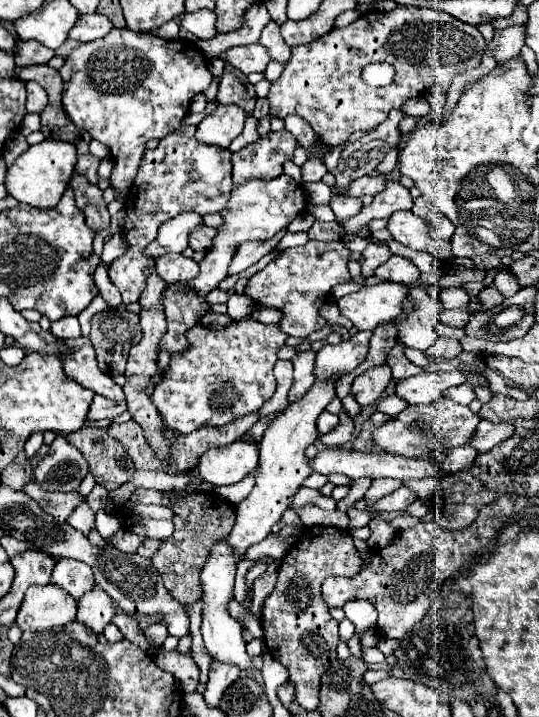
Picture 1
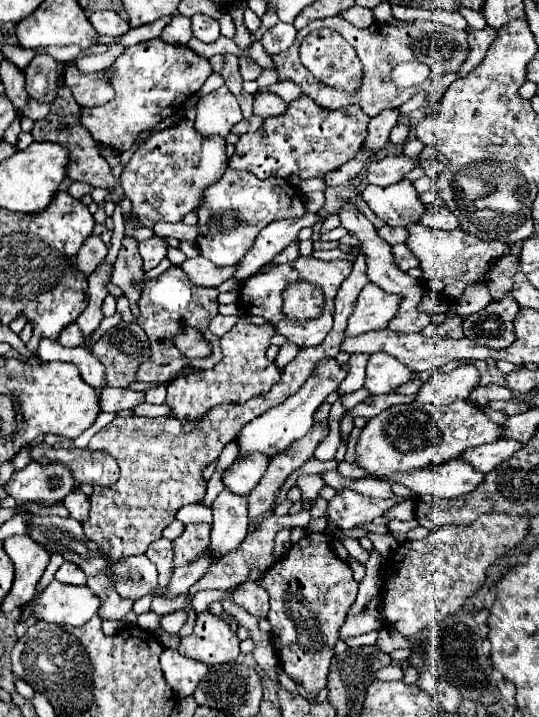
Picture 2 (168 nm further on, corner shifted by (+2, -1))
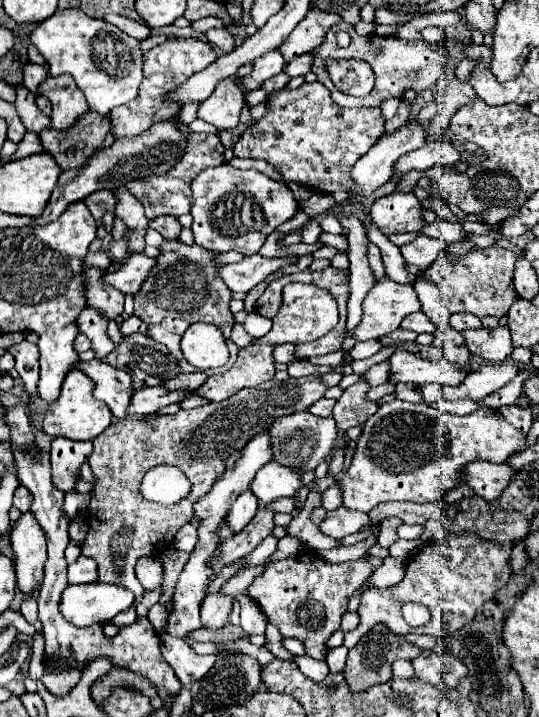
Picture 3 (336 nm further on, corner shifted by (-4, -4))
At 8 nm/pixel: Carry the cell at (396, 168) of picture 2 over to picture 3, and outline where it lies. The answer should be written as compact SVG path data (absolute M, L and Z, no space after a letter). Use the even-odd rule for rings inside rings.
M433 141L433 143L425 143L421 149L415 149L407 155L403 155L395 163L395 171L405 175L413 169L423 171L433 165L453 165L459 159L461 159L459 151L453 149L453 145L449 141Z

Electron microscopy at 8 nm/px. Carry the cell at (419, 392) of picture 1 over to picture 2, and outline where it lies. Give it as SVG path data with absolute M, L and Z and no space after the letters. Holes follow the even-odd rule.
M461 366L451 372L437 372L417 392L417 402L449 406L455 400L467 400L471 390L479 382L479 372L475 366Z

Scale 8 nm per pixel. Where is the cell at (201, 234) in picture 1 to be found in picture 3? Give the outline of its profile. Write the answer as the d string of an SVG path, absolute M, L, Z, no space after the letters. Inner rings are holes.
M165 215L165 217L159 217L159 219L149 221L149 229L155 229L165 239L177 239L179 233L181 233L179 221L175 217L171 217L171 215Z

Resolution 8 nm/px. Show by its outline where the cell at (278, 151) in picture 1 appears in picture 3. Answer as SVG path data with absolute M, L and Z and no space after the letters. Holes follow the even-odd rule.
M319 81L303 83L297 89L283 89L267 101L267 111L259 121L245 127L233 147L235 157L269 161L285 181L311 187L317 193L351 193L351 167L385 133L385 119L379 107L339 107Z

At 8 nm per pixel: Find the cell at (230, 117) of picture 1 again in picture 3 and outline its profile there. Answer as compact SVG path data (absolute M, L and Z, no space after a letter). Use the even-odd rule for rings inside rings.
M223 79L219 87L215 87L215 91L203 103L199 103L197 117L215 125L219 131L235 129L239 125L243 105L245 95L239 91L237 83L233 79Z

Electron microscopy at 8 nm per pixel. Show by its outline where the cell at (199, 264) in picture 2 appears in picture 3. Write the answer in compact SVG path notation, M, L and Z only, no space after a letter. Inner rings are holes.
M259 253L245 257L239 263L233 265L221 265L219 275L225 279L227 287L231 291L243 291L249 293L255 285L259 285L267 275L295 263L297 257L277 257L277 259L269 259L269 257L261 257Z

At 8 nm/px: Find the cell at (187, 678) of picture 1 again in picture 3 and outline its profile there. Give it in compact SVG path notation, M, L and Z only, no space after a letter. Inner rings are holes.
M161 635L161 653L165 661L173 667L177 679L183 687L191 687L191 683L199 681L220 657L217 655L197 655L181 637Z

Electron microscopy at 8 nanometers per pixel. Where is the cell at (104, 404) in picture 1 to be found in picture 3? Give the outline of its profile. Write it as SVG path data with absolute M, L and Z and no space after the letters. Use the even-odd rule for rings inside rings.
M155 385L155 387L147 387L147 389L139 389L133 393L131 405L129 405L129 413L155 413L157 409L171 405L171 403L179 403L185 397L189 397L193 391L169 391L163 385Z

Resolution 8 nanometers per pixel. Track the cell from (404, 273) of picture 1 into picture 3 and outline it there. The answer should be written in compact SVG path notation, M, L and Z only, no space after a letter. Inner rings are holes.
M417 235L415 241L401 247L401 253L407 263L417 267L429 267L439 259L439 255L445 251L447 243L441 239L431 239L429 235Z

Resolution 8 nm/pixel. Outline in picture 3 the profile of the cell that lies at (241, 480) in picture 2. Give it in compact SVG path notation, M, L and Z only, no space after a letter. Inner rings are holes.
M277 461L261 467L251 483L251 491L261 503L271 503L279 497L295 497L301 491L301 475L289 467L279 465Z

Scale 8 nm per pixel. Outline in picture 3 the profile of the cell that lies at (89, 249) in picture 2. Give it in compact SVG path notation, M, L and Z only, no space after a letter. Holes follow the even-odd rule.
M91 267L85 271L85 279L89 281L87 287L87 305L93 307L95 311L103 311L103 315L107 315L107 321L117 319L123 313L123 301L125 297L103 283L103 271L97 267Z

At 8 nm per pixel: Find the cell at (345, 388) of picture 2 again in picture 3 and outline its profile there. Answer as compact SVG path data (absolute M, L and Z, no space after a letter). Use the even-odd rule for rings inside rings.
M357 341L355 347L349 351L349 355L353 359L367 359L367 357L373 357L379 349L381 349L379 341Z

